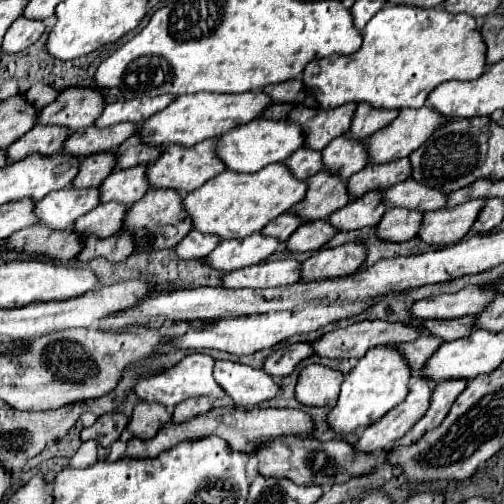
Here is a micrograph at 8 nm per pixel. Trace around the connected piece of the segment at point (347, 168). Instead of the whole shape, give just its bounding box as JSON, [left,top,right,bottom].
[322,136,368,180]

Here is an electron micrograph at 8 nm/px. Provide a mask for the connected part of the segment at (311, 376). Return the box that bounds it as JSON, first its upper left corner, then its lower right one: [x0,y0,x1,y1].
[296,364,344,406]

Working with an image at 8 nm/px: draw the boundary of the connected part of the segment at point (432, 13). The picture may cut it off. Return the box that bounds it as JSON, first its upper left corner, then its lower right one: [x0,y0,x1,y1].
[304,4,486,110]

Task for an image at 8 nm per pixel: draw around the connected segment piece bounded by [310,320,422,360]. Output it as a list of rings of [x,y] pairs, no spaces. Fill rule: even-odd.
[[[362,320],[362,322],[354,322],[346,328],[338,328],[332,332],[326,332],[324,336],[320,336],[318,340],[310,342],[310,346],[314,348],[314,354],[320,358],[362,358],[370,348],[376,346],[384,346],[384,344],[400,344],[400,342],[410,342],[416,336],[420,336],[420,328],[418,326],[404,326],[404,324],[392,324],[392,322],[384,322],[384,320]]]

